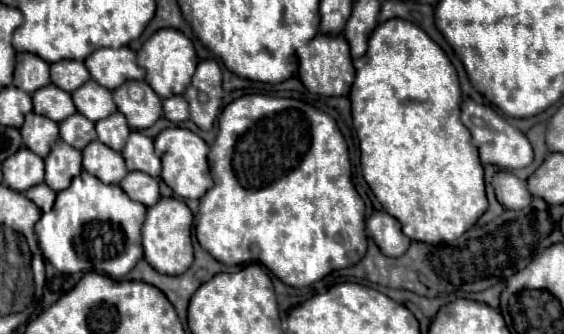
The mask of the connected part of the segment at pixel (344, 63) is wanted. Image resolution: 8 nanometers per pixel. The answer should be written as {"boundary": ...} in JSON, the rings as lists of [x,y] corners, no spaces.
{"boundary":[[[319,33],[315,39],[301,45],[297,49],[297,55],[299,55],[299,77],[311,93],[327,95],[327,97],[349,95],[353,79],[355,79],[355,69],[353,69],[353,61],[349,53],[349,43],[343,35]]]}

